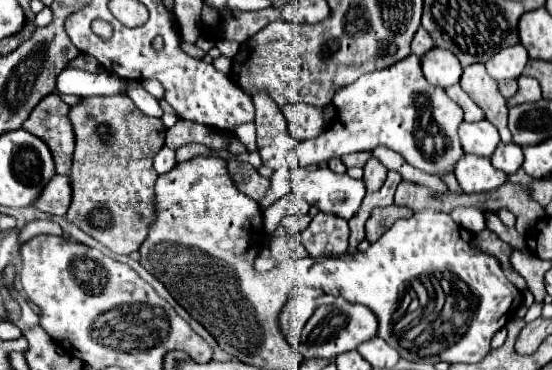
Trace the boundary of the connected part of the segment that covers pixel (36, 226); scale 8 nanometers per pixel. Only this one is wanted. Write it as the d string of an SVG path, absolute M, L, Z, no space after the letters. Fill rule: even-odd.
M31 221L19 231L19 245L27 243L37 235L61 235L61 233L63 233L61 227L53 221Z

